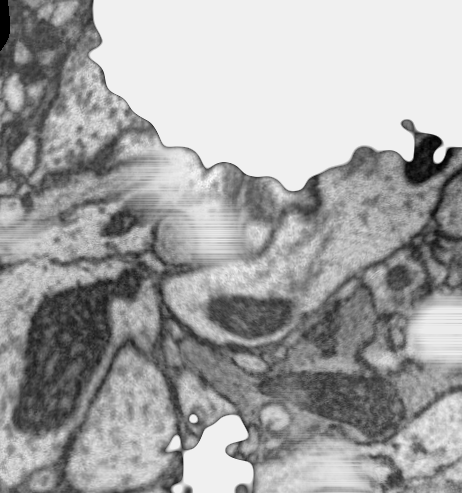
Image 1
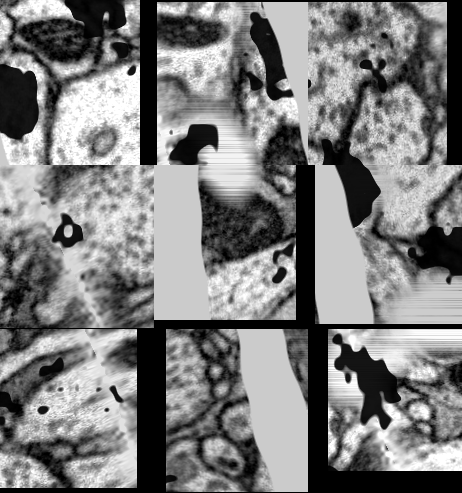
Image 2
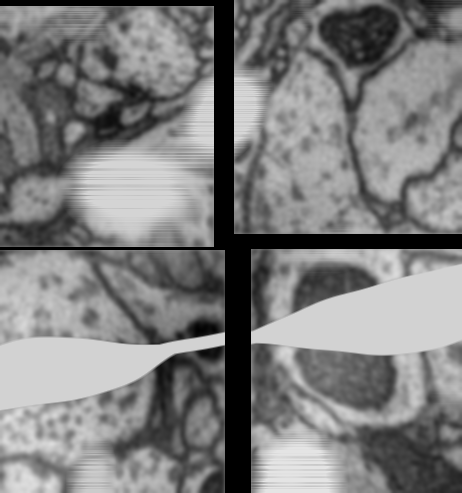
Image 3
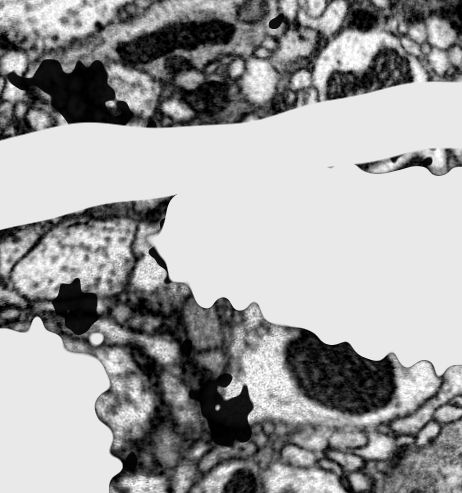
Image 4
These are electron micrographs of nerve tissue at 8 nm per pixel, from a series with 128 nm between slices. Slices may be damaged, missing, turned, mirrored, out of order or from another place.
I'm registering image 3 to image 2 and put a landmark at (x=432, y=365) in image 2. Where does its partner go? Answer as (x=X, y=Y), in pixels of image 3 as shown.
(x=319, y=396)

